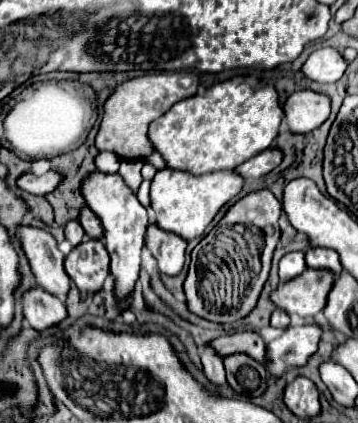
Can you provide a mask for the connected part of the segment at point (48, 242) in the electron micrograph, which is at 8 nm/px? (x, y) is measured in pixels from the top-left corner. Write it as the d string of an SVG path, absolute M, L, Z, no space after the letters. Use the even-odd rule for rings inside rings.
M33 226L19 228L19 238L31 262L31 270L37 278L37 284L49 294L65 300L71 288L71 280L63 268L65 256L57 248L55 238L49 232Z

